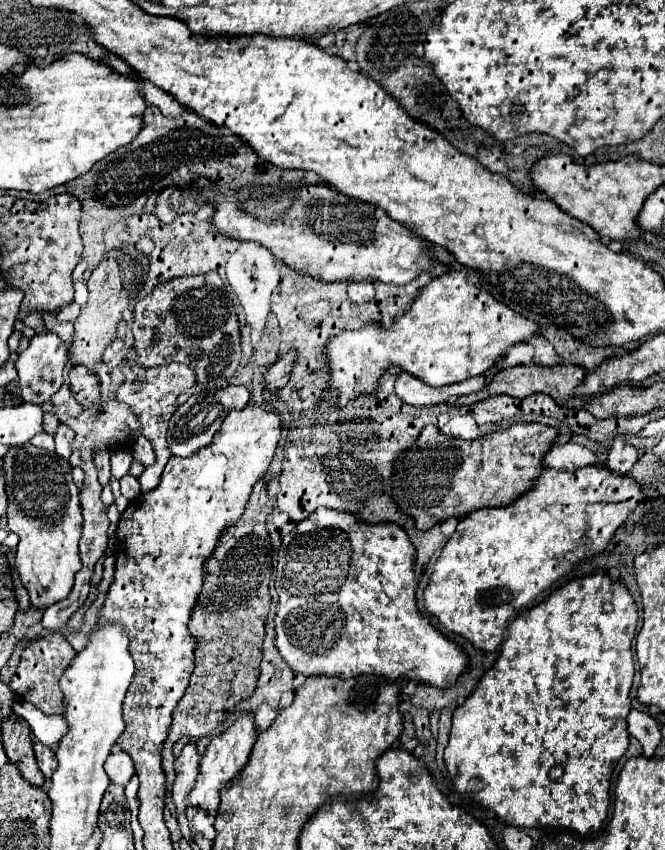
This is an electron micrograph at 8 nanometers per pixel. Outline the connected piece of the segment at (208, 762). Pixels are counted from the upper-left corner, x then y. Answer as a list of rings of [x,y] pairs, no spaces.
[[[243,713],[225,733],[221,733],[219,737],[215,737],[215,739],[209,743],[209,747],[207,747],[203,759],[201,759],[197,783],[195,783],[193,791],[189,793],[189,805],[191,805],[191,807],[203,809],[203,811],[209,813],[209,815],[215,815],[215,813],[217,813],[217,809],[219,809],[219,791],[243,771],[243,767],[245,767],[247,761],[249,761],[251,747],[253,747],[255,739],[257,739],[257,733],[255,733],[253,715]]]

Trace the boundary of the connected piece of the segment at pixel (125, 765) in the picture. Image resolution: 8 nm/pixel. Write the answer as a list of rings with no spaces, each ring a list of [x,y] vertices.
[[[113,751],[107,757],[105,771],[107,771],[111,783],[117,783],[117,785],[127,785],[129,779],[133,777],[133,773],[135,773],[131,757],[127,753],[123,753],[123,751]]]

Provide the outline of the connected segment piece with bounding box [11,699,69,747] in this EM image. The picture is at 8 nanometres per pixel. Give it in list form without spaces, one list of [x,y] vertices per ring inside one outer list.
[[[15,699],[11,709],[29,723],[31,733],[37,737],[37,741],[45,743],[47,747],[59,743],[61,737],[69,729],[63,715],[45,715],[45,713],[37,711],[31,703],[25,703],[21,699]]]

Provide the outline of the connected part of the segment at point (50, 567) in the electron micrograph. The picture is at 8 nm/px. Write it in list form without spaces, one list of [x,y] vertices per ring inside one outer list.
[[[31,443],[9,447],[3,457],[3,473],[9,497],[7,523],[9,529],[19,535],[15,569],[29,591],[31,605],[47,609],[69,595],[75,573],[81,569],[79,539],[83,517],[79,489],[71,479],[71,465],[67,459]]]

